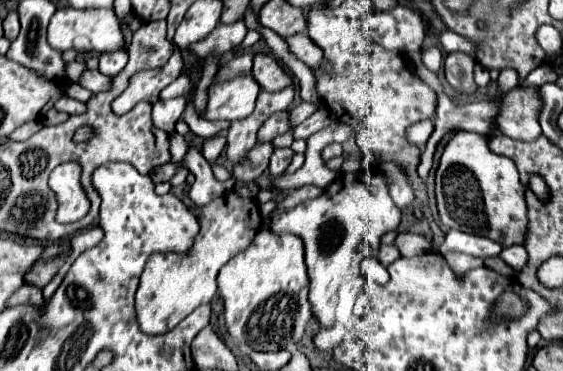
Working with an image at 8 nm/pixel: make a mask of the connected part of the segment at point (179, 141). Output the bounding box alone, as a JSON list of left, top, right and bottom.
[169,134,187,158]

